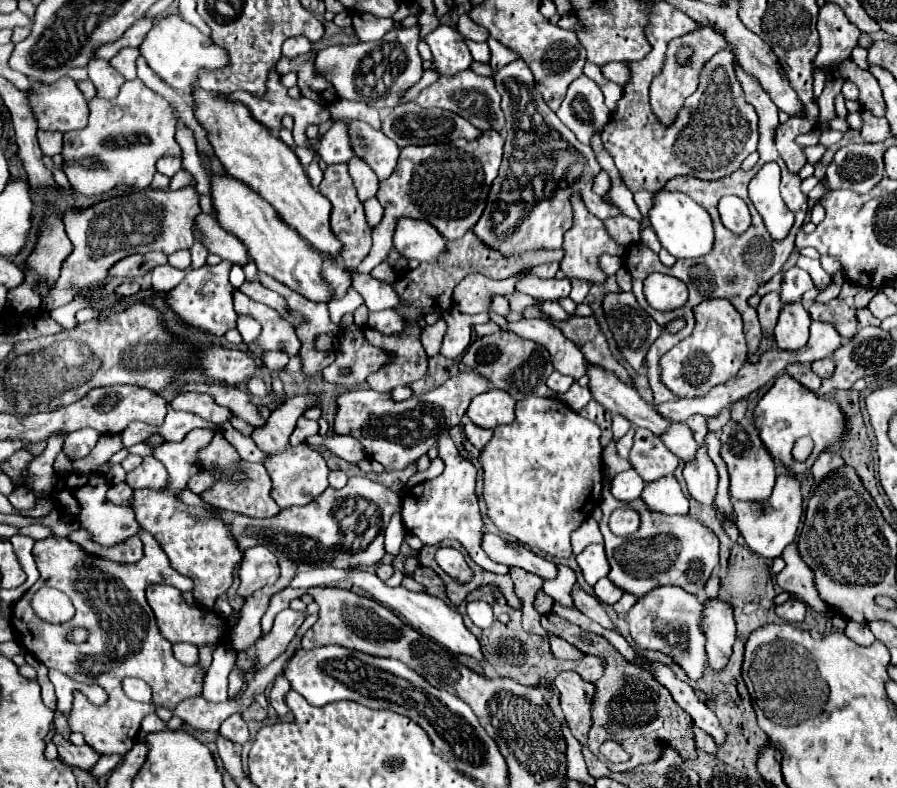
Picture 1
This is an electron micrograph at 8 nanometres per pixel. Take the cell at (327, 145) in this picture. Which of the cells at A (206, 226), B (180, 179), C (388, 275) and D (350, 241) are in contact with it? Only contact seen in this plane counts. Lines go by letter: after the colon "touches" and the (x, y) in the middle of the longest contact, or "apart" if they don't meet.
A: apart
B: apart
C: apart
D: touches (337, 163)

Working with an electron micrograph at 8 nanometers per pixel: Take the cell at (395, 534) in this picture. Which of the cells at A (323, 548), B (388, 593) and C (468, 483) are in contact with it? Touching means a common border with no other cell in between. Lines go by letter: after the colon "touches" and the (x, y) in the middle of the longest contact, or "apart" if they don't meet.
A: touches (387, 526)
B: apart
C: touches (402, 521)

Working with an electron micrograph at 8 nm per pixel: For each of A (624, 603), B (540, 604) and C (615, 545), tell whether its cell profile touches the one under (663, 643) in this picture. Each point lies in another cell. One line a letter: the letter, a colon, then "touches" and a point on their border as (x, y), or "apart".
A: touches (631, 607)
B: apart
C: touches (670, 585)

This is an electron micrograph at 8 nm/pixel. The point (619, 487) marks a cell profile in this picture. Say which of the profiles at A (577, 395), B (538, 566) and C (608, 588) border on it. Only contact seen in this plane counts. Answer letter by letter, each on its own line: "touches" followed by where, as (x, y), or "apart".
A: apart
B: apart
C: apart

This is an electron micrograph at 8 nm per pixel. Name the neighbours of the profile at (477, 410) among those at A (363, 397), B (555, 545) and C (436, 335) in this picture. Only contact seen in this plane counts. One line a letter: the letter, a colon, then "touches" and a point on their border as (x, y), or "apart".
A: touches (472, 399)
B: touches (508, 423)
C: apart

